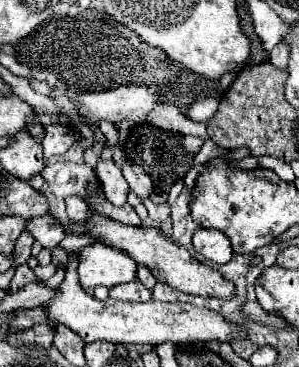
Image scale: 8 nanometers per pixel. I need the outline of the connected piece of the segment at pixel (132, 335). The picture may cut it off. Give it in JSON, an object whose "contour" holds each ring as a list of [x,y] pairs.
{"contour":[[[77,257],[69,259],[65,281],[55,291],[55,297],[43,305],[47,321],[51,325],[65,325],[73,329],[85,343],[93,341],[109,341],[109,343],[149,343],[159,345],[163,341],[183,343],[183,341],[209,341],[209,339],[231,339],[243,337],[237,325],[225,323],[225,319],[213,311],[189,305],[189,303],[163,303],[163,301],[145,301],[145,303],[129,303],[129,301],[99,301],[93,295],[87,295],[77,279]]]}

